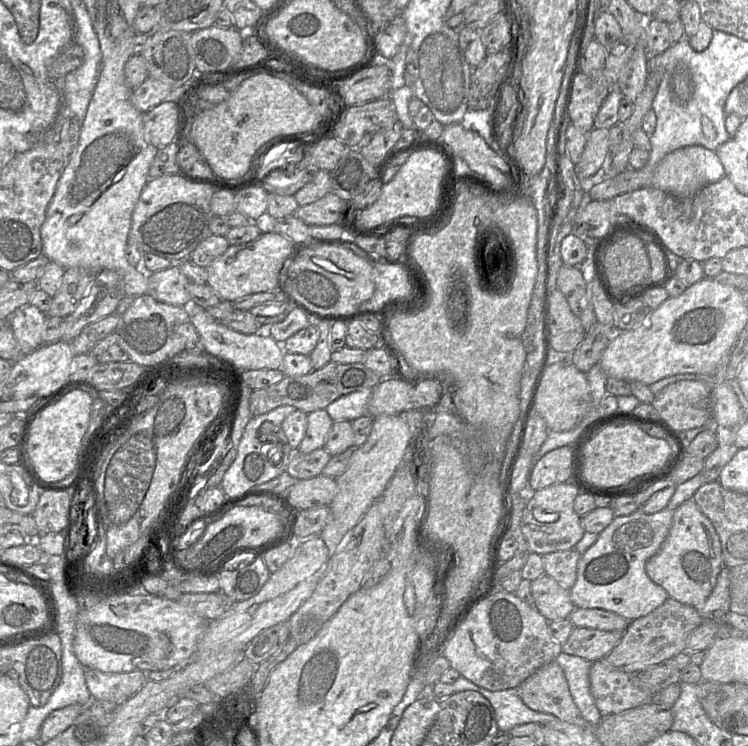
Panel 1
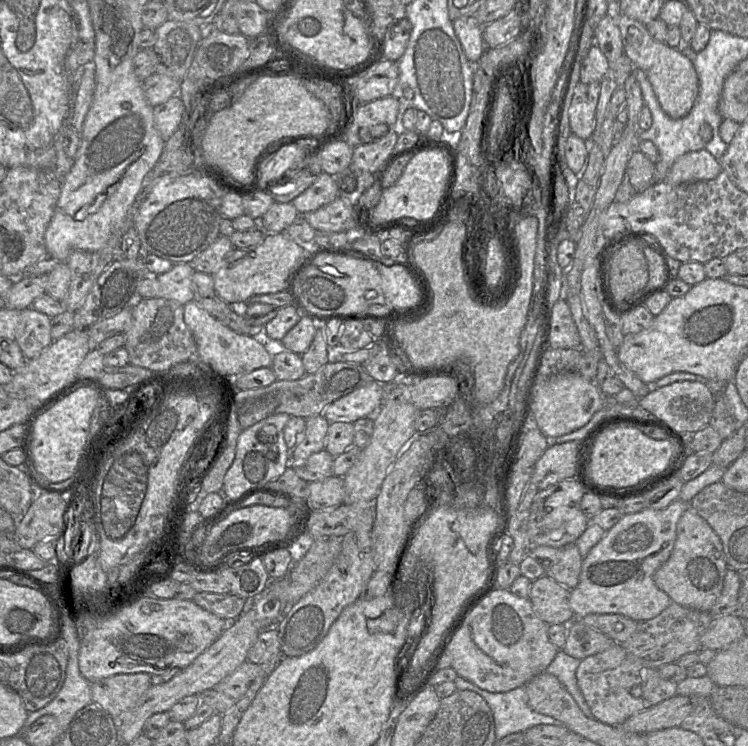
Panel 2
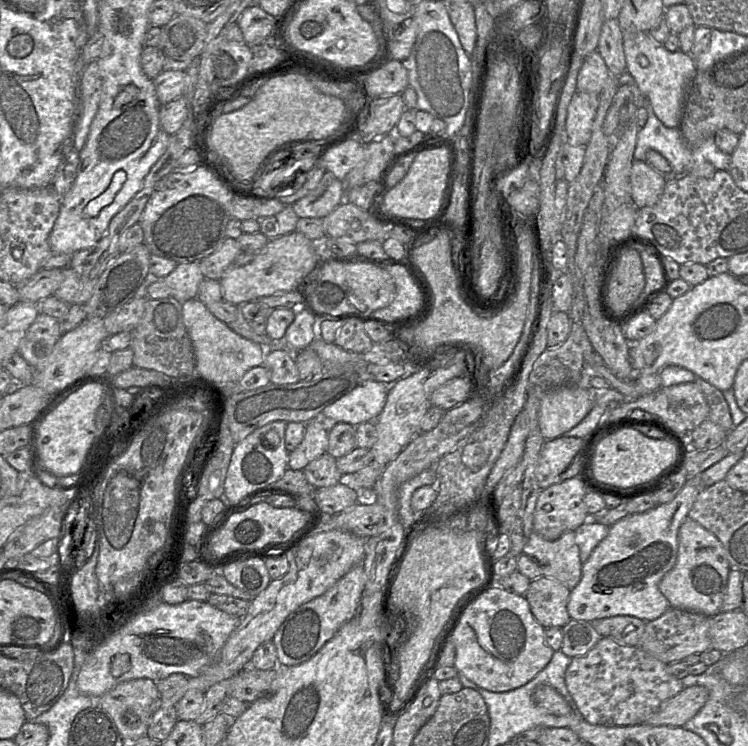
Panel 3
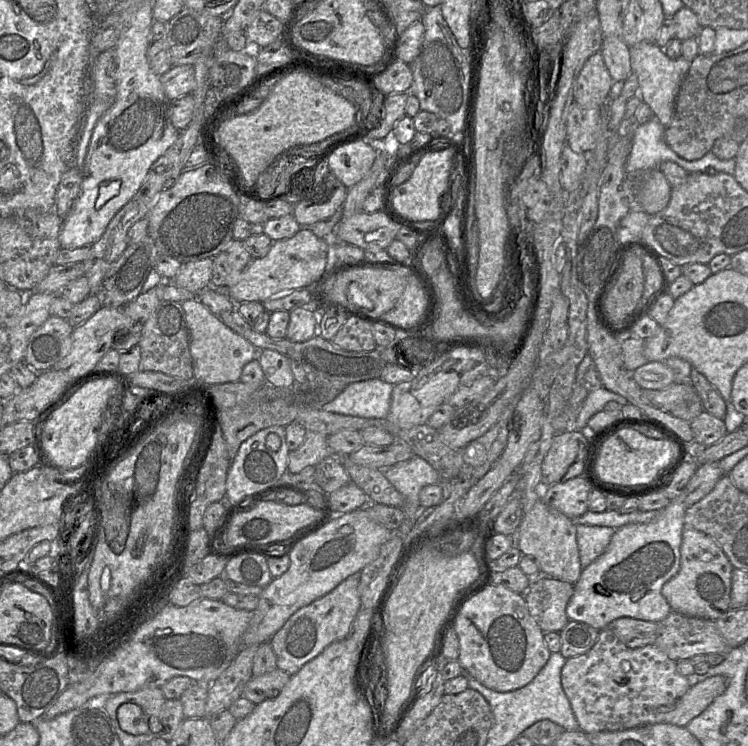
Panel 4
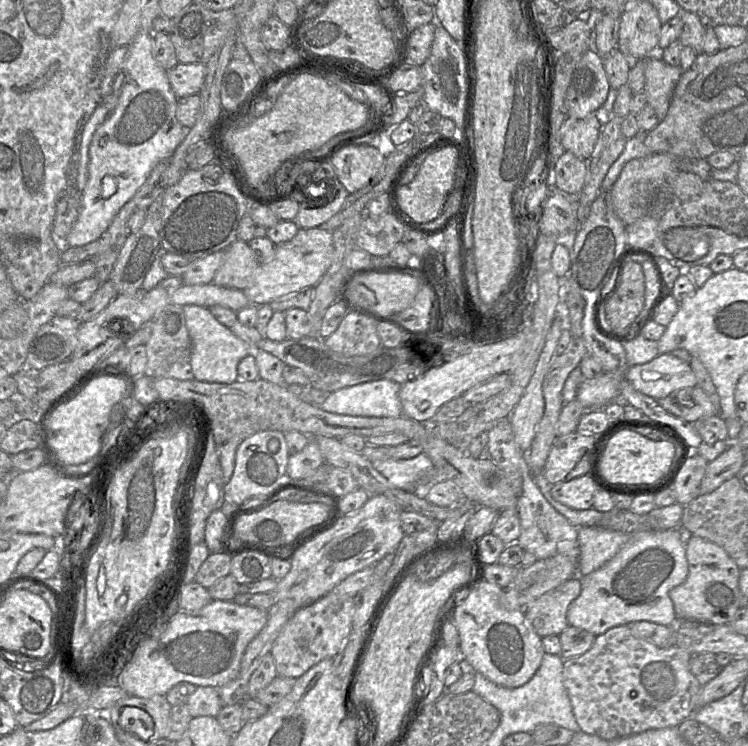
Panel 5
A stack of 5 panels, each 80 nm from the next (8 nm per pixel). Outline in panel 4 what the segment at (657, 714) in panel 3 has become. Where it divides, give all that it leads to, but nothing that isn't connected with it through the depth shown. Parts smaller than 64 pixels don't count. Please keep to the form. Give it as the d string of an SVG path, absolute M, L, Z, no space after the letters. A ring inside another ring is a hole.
M715 675L690 687L678 700L673 710L663 714L663 722L685 727L693 718L701 714L713 700L724 693L727 680Z

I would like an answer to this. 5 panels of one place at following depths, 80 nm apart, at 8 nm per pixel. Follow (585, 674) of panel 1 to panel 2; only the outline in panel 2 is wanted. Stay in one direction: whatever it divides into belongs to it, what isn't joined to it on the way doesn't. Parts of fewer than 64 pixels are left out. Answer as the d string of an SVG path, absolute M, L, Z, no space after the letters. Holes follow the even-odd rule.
M558 650L545 672L557 677L560 683L572 696L583 714L587 718L594 719L593 714L577 684L576 670L580 661L581 660L567 655L562 650Z

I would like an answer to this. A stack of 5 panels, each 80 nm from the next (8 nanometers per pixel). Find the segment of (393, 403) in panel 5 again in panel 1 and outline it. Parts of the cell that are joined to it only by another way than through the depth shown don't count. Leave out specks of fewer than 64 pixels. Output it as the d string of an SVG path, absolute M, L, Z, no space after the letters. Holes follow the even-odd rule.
M364 388L343 395L330 403L325 409L333 422L350 421L367 414L368 404L373 394L373 388Z

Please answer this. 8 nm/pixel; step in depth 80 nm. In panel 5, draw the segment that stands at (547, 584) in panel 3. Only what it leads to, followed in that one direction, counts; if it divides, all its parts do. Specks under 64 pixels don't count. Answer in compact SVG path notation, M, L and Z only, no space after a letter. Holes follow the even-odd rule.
M575 576L529 603L525 609L529 626L541 638L560 635L568 627L567 609L580 592L580 576Z

